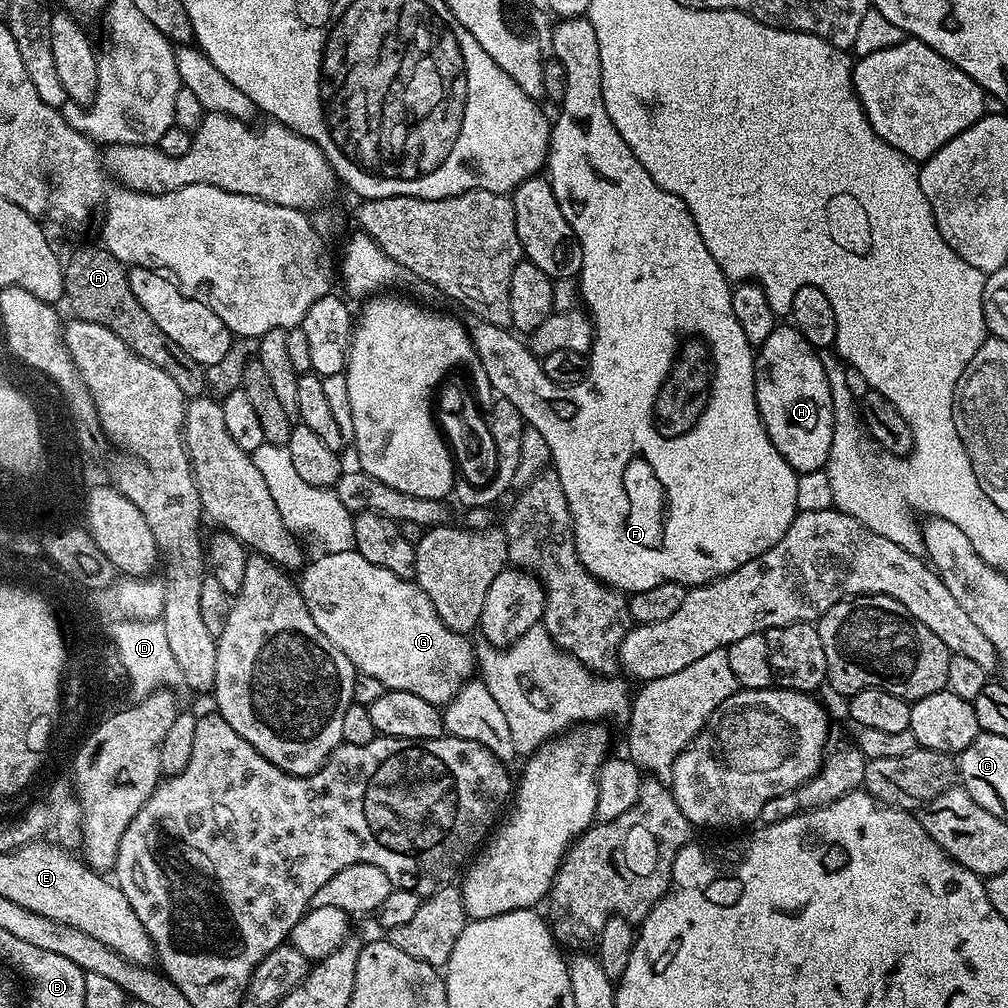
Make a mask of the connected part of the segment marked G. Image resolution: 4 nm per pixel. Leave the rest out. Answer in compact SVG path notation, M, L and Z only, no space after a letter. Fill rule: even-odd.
M358 551L324 552L313 564L312 561L305 563L298 576L298 587L310 610L310 618L314 618L314 626L350 658L357 673L378 678L385 689L418 694L426 702L443 706L456 697L464 681L473 679L477 671L478 656L472 653L472 644L468 641L471 639L446 627L415 579L404 580L398 574L390 574L390 570L374 566L374 562L366 562Z

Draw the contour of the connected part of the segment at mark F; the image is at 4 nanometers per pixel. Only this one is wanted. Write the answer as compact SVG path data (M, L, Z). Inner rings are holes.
M569 16L557 24L560 25L552 32L551 55L562 62L566 70L566 98L562 98L558 105L557 112L560 113L556 120L554 116L550 128L546 175L552 183L554 198L558 198L558 206L562 206L566 222L570 222L582 246L579 299L592 322L592 351L587 353L588 373L577 384L565 386L550 382L544 373L543 363L519 335L513 334L508 328L479 320L474 315L469 315L466 320L468 337L482 362L482 370L486 370L486 378L490 378L493 393L501 400L514 402L514 406L518 406L524 415L525 425L538 430L538 434L546 438L546 446L550 446L552 455L551 467L556 469L558 478L562 478L562 490L566 490L578 558L589 574L625 594L650 590L666 582L685 586L708 584L738 570L738 566L746 566L746 562L770 550L770 546L774 546L774 542L786 534L798 511L795 500L798 474L788 465L786 458L778 454L760 417L754 386L754 345L746 342L746 334L742 326L738 326L738 318L734 318L730 281L722 274L718 262L714 262L710 250L706 250L706 242L702 242L702 234L698 234L698 226L694 226L694 218L688 213L686 202L670 194L670 190L662 190L662 186L650 178L646 166L638 162L607 113L603 101L602 61L594 26L584 16Z

